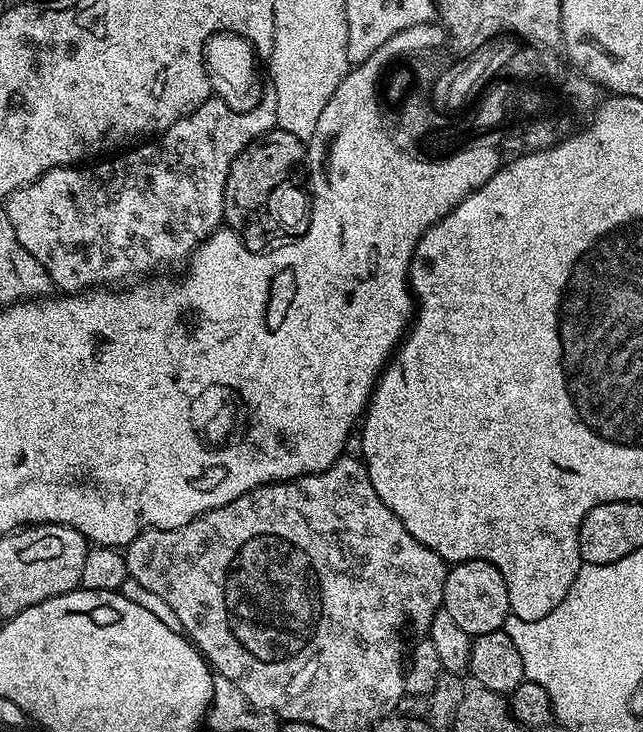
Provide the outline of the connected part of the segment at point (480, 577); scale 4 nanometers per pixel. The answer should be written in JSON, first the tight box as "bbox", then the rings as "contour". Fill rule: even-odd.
{"bbox":[442,560,511,638],"contour":[[[467,560],[449,567],[442,611],[450,614],[450,618],[454,618],[468,636],[475,638],[501,631],[511,610],[510,594],[506,594],[506,578],[502,578],[498,566],[481,560]]]}

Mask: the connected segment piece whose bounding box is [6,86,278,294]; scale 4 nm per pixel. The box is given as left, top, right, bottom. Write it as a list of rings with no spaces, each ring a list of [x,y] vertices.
[[[270,86],[263,89],[260,101],[257,105],[252,106],[248,113],[235,113],[230,106],[226,106],[226,102],[217,98],[209,98],[206,102],[202,102],[202,106],[198,106],[198,110],[194,110],[186,118],[174,122],[174,126],[170,126],[165,132],[159,133],[155,138],[149,139],[139,146],[129,147],[116,154],[121,154],[121,156],[113,155],[111,158],[104,158],[96,162],[101,162],[101,164],[93,163],[91,166],[51,168],[34,182],[23,184],[17,192],[7,197],[6,207],[10,214],[10,223],[14,225],[14,234],[18,234],[18,242],[22,242],[22,246],[26,246],[26,250],[30,250],[30,254],[34,254],[34,258],[38,258],[38,262],[42,262],[46,274],[50,274],[53,285],[64,294],[79,294],[99,289],[101,286],[116,286],[119,285],[116,284],[119,280],[129,279],[128,281],[131,281],[133,278],[140,278],[145,274],[160,274],[163,273],[160,272],[163,268],[176,268],[180,263],[181,267],[200,247],[204,239],[221,227],[224,220],[224,191],[230,166],[234,162],[234,158],[238,158],[238,154],[242,154],[242,150],[247,144],[254,143],[276,127],[277,110],[278,98]]]

